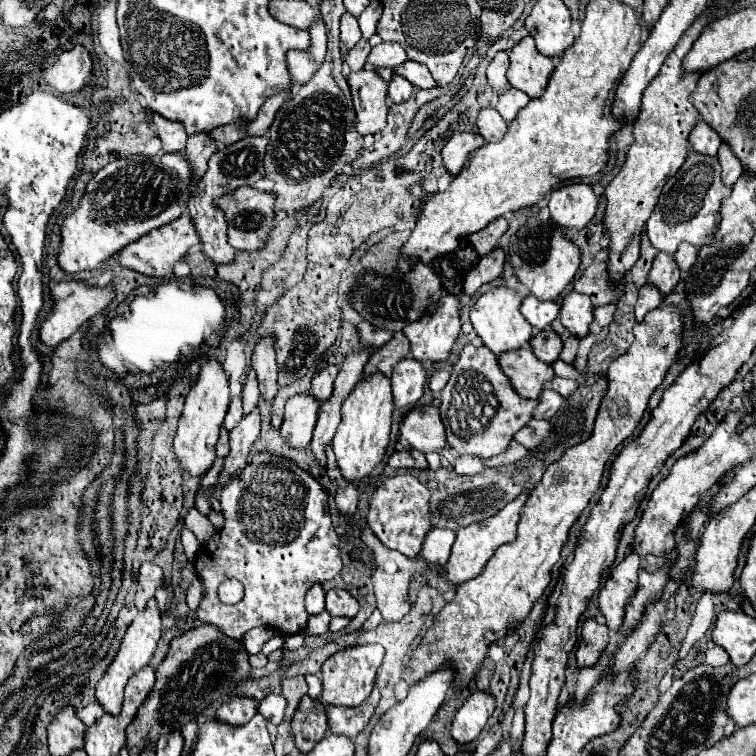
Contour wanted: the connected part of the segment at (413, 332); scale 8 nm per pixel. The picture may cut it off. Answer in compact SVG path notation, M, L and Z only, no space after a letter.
M453 294L443 296L431 312L425 312L417 322L407 324L403 332L411 342L411 354L421 362L443 362L459 336L459 298Z

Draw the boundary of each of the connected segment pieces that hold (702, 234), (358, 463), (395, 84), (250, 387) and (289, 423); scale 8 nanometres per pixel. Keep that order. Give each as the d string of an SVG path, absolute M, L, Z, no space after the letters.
M721 144L717 158L715 156L695 156L695 152L689 152L685 164L663 186L659 202L657 202L651 218L647 220L647 236L657 250L675 254L675 250L681 242L689 242L689 244L701 248L703 244L709 244L713 240L713 234L719 228L721 202L731 192L731 188L725 188L725 186L733 186L737 182L737 178L743 174L743 166L739 164L739 160L735 160L735 154L725 144Z
M383 372L361 378L343 402L341 424L335 432L331 446L343 476L347 476L347 480L353 480L353 484L359 484L359 478L365 478L381 462L389 444L393 408L395 404L391 394L391 380Z
M393 74L391 82L389 82L389 88L387 88L387 98L391 102L399 104L399 102L407 100L407 96L411 96L411 92L413 92L413 86L407 84L407 80L403 80L403 76Z
M249 368L247 372L247 380L243 384L243 414L249 414L251 408L255 408L255 404L259 402L259 388L257 388L257 374L253 368Z
M295 394L285 404L285 416L281 424L281 436L293 448L307 448L317 422L321 404L311 394Z

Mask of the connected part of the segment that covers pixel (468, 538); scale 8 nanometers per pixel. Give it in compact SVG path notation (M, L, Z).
M519 496L519 500L513 500L511 504L507 504L507 508L499 510L495 516L479 522L479 524L471 524L467 528L461 528L457 532L457 540L453 544L451 556L445 564L447 568L447 580L455 586L479 576L485 568L485 564L489 562L489 558L495 554L495 550L507 542L511 542L511 538L515 538L515 524L519 522L519 508L523 506L523 500L527 500L527 496Z

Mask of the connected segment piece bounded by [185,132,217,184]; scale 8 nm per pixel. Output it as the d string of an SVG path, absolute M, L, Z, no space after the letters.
M199 132L187 140L185 158L189 160L189 166L191 166L193 184L197 184L203 178L203 174L207 172L207 160L211 158L211 154L215 150L217 150L217 144L205 132Z

